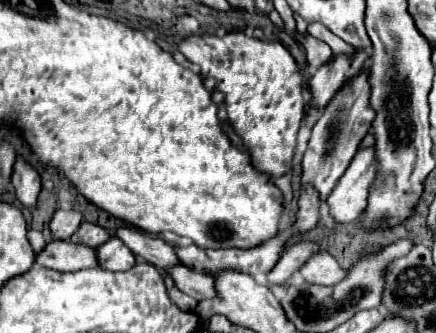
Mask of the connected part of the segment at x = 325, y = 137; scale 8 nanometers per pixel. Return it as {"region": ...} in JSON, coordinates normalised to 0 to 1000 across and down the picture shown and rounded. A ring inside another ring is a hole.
{"region":[[[828,219],[828,231],[814,231],[791,261],[782,261],[782,273],[745,321],[736,357],[718,381],[718,405],[695,465],[695,550],[727,556],[736,604],[750,598],[778,532],[800,502],[810,465],[819,459],[828,417],[851,387],[856,327],[846,321],[846,273],[851,267],[842,249],[842,219]]]}

